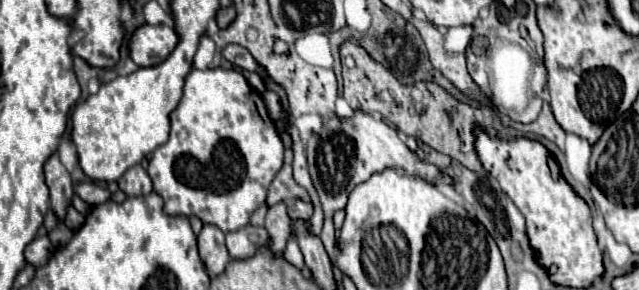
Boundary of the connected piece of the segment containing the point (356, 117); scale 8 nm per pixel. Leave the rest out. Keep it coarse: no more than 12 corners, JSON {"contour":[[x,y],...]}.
{"contour":[[331,116],[307,142],[321,198],[321,242],[335,256],[333,214],[385,168],[451,184],[383,120]]}

